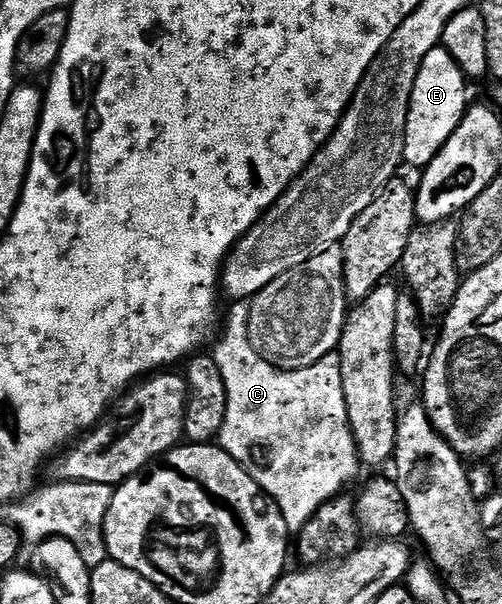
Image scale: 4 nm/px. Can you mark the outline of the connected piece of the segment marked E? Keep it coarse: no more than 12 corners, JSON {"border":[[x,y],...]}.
{"border":[[443,47],[416,70],[400,153],[417,170],[461,124],[463,69]]}

